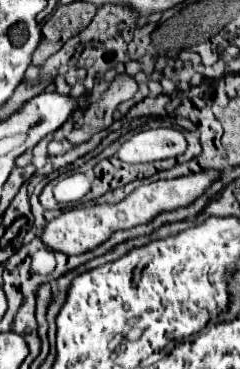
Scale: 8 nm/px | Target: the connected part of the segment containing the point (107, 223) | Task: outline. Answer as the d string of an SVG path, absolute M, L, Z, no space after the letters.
M207 170L207 172L199 172L199 174L189 174L185 178L159 180L159 182L151 182L151 184L139 186L123 202L113 204L113 206L105 204L105 206L89 206L89 208L73 208L73 210L67 210L59 218L55 218L53 222L47 224L47 228L43 232L43 244L47 248L57 250L57 252L63 252L67 256L83 254L87 250L93 250L101 242L105 242L117 230L127 230L127 228L145 224L153 216L157 216L161 212L177 210L177 208L183 208L183 206L191 204L199 194L205 192L205 188L213 180L217 180L217 176L219 176L219 172Z

